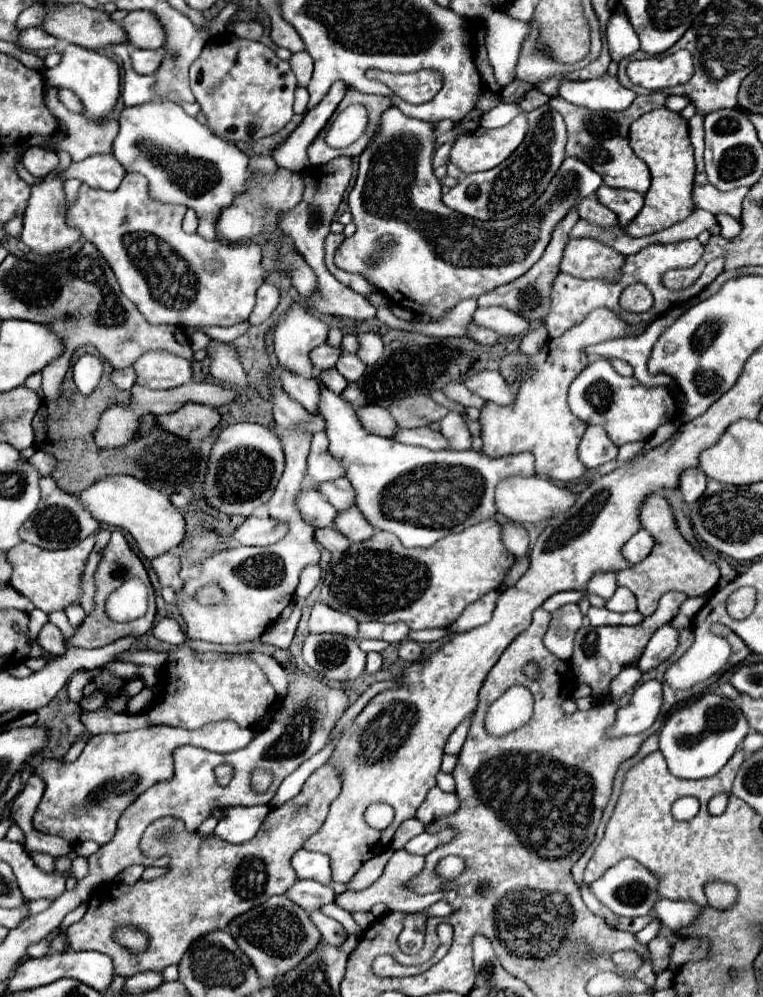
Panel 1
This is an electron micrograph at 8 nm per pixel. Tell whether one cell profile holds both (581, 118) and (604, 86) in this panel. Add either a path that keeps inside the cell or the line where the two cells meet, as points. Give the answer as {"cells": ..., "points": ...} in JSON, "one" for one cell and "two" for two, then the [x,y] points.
{"cells":"two","points":[[558,96],[563,97],[563,99],[566,99],[573,105],[586,107],[593,111],[614,112],[625,111],[638,96]]}

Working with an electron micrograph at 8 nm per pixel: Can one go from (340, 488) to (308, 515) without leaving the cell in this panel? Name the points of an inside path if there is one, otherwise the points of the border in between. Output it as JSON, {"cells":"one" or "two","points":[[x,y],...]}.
{"cells":"two","points":[[316,487],[319,490],[319,493],[322,493],[327,498],[327,501],[330,501],[331,505],[334,505],[335,509],[338,509],[340,512]]}

